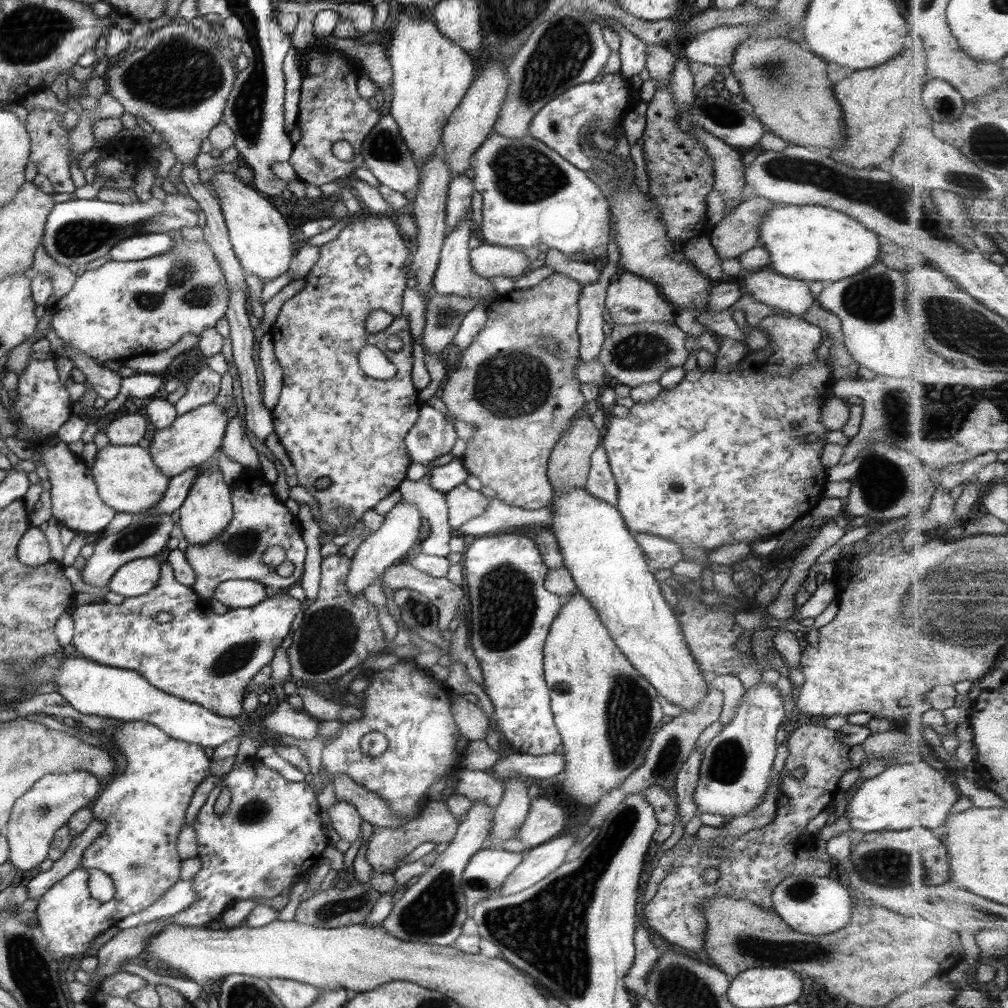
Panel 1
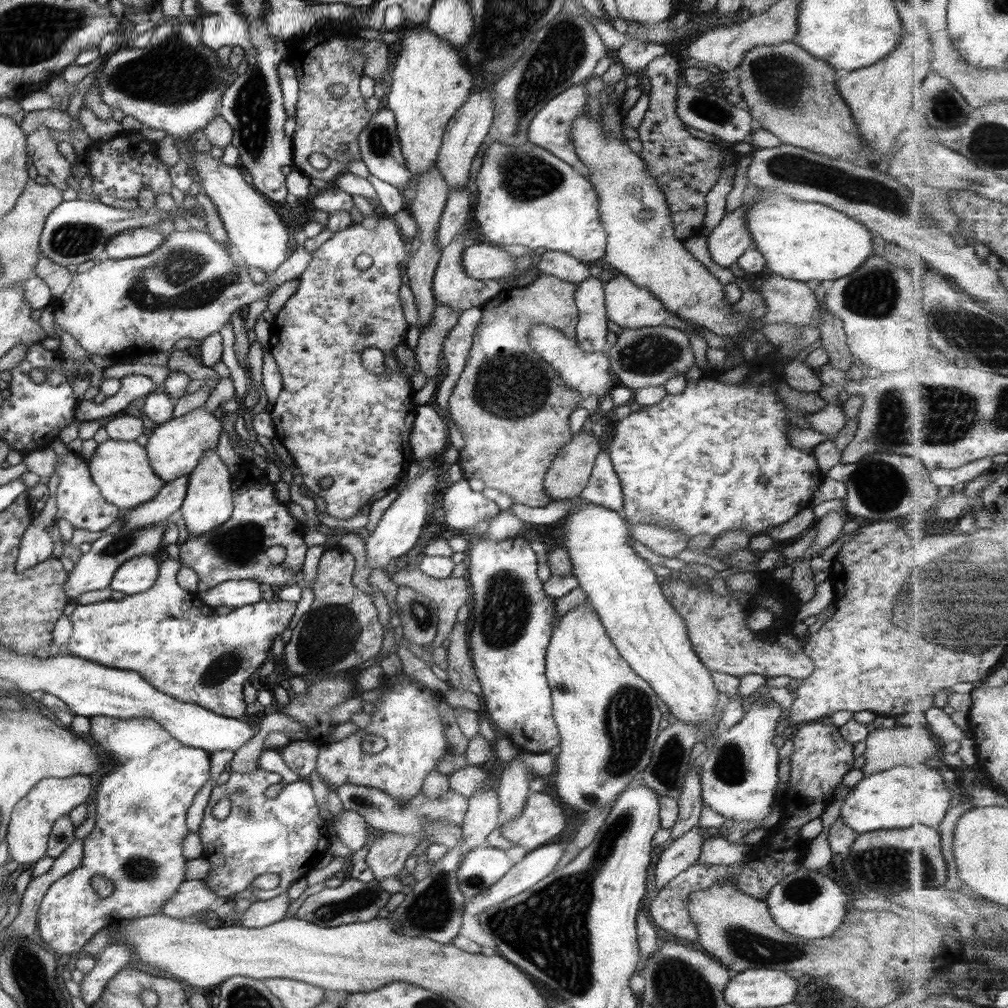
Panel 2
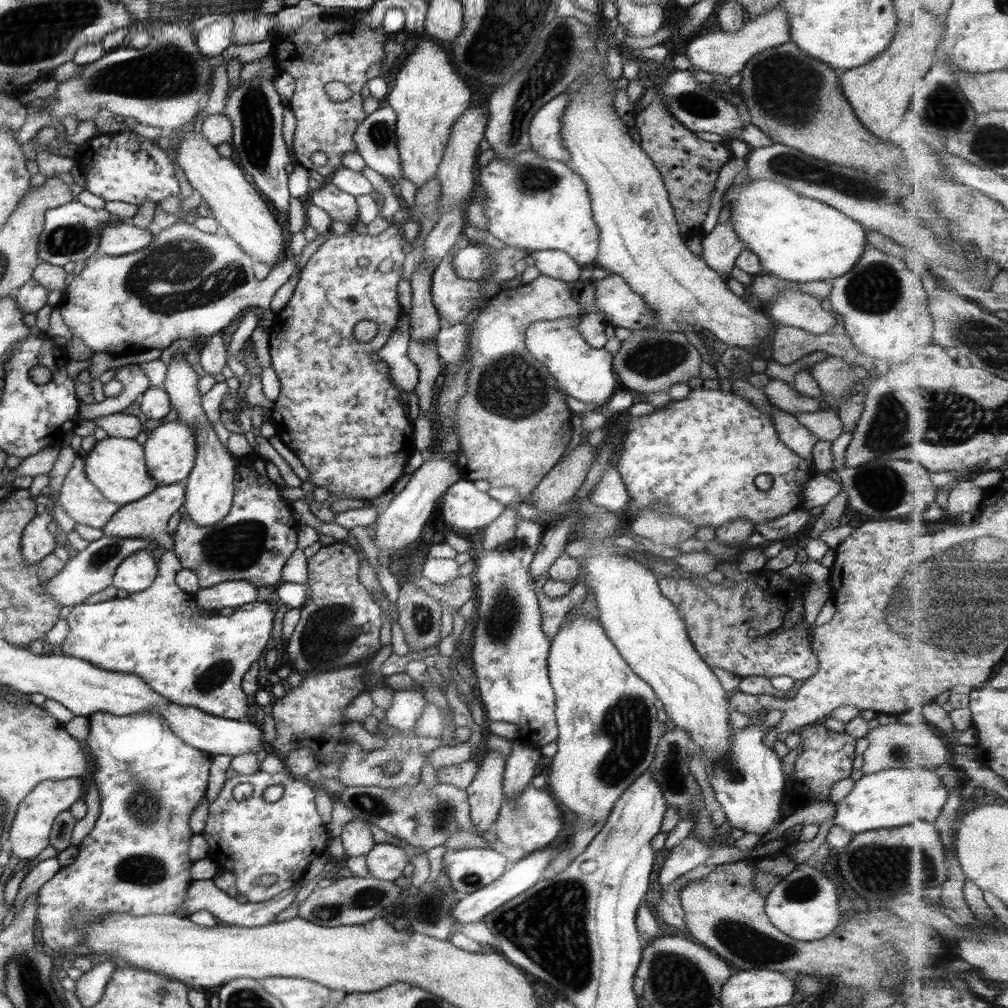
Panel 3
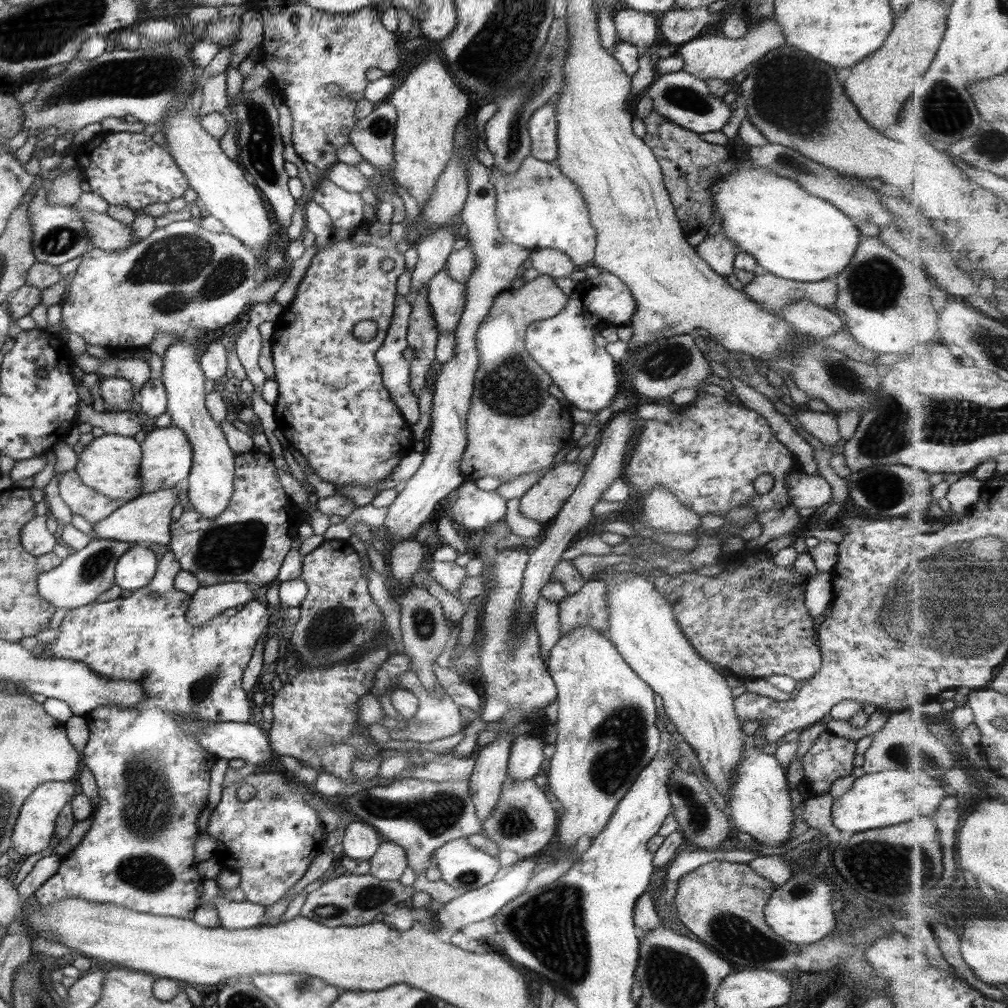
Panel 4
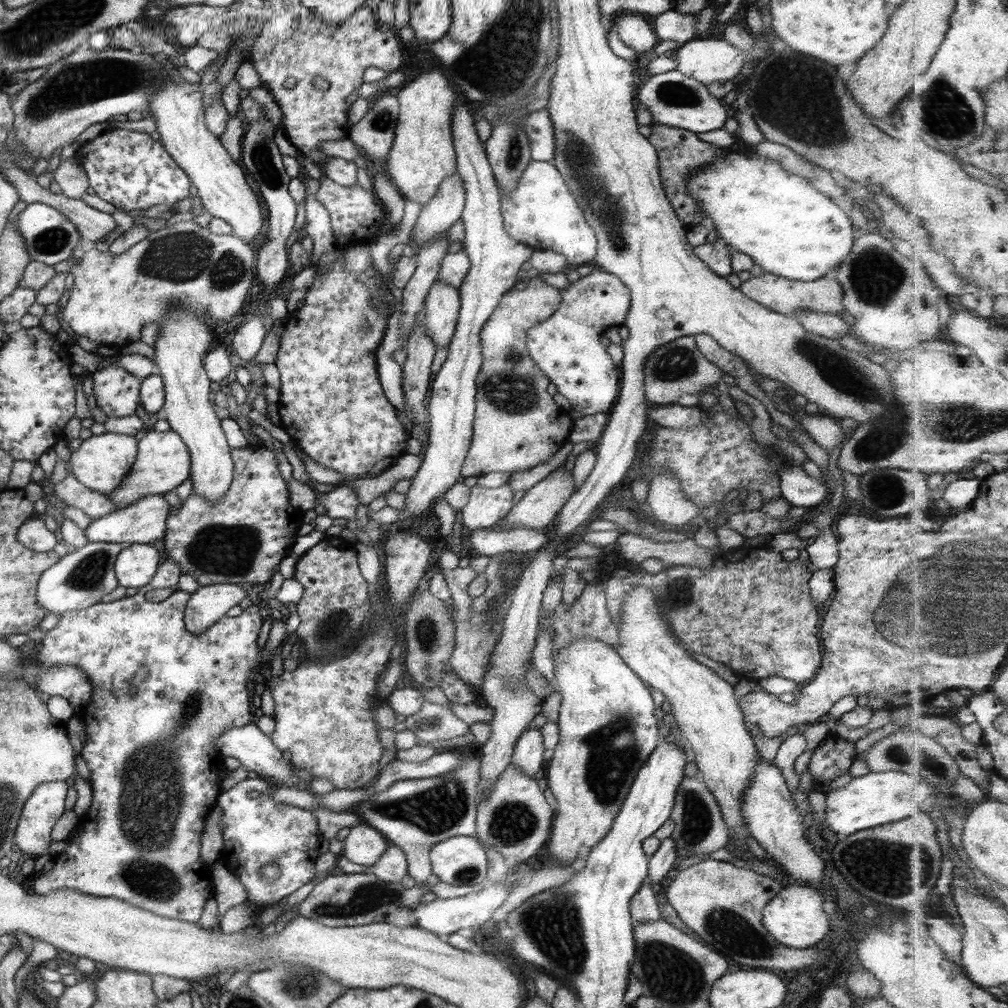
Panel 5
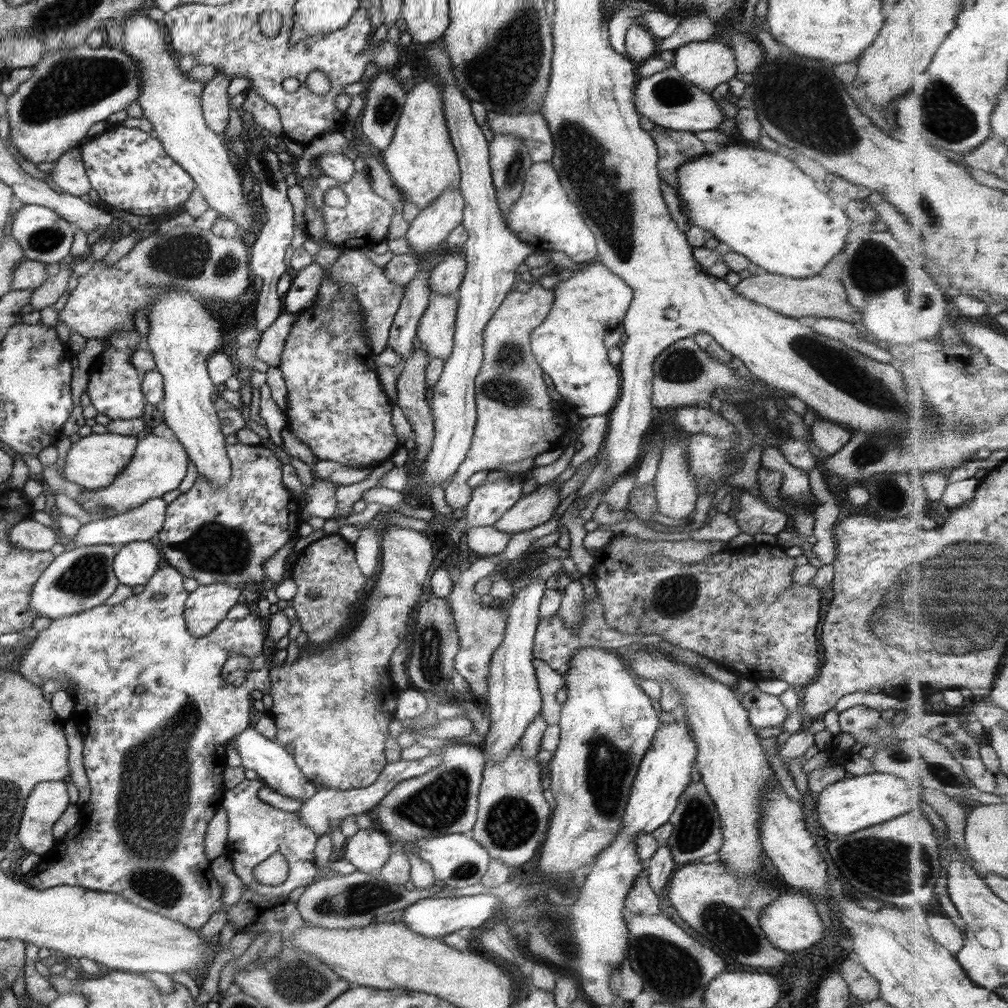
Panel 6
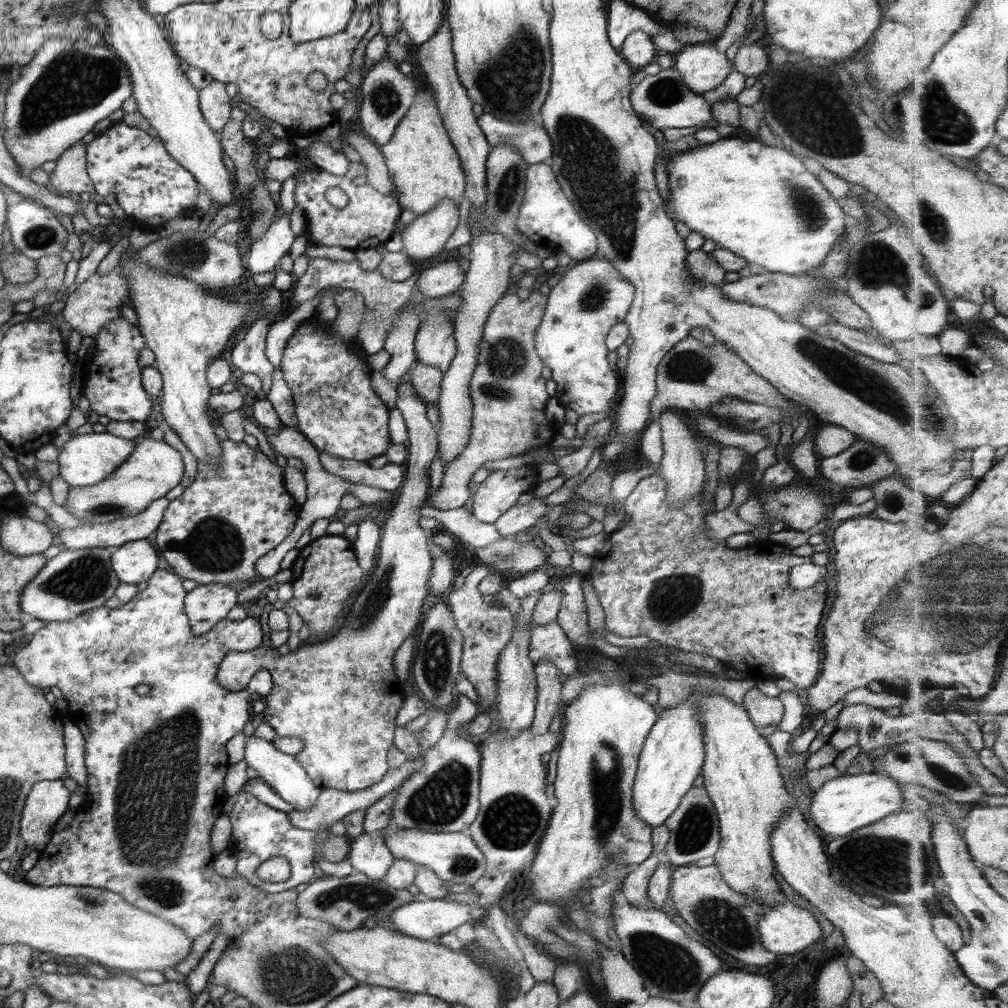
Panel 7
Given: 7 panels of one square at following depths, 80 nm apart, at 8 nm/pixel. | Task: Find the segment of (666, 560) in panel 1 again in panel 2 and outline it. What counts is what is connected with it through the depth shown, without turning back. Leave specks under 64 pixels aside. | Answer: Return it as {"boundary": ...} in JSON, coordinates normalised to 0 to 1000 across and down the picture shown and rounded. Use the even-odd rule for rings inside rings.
{"boundary":[[[632,520],[626,522],[625,534],[641,542],[654,552],[668,554],[681,544],[684,533],[675,526],[654,521]]]}

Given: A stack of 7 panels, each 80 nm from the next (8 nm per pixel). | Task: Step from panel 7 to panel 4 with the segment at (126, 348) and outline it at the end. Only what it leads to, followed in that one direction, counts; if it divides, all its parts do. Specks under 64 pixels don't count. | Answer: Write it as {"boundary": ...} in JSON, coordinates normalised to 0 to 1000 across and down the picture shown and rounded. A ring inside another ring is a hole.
{"boundary":[[[108,372],[100,374],[97,379],[97,387],[100,397],[107,402],[107,407],[113,409],[124,409],[128,407],[128,401],[131,398],[133,389],[130,378],[124,374],[115,374]]]}

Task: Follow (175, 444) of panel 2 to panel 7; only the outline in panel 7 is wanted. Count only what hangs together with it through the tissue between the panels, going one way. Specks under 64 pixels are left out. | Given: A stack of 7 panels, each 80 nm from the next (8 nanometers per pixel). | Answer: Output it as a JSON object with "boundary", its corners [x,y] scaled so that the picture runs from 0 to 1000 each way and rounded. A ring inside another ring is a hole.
{"boundary":[[[143,436],[133,442],[128,454],[124,454],[124,458],[116,462],[116,466],[112,466],[103,478],[90,482],[68,482],[63,506],[81,519],[90,520],[106,520],[132,513],[179,480],[182,466],[180,452],[170,442],[162,437]]]}

